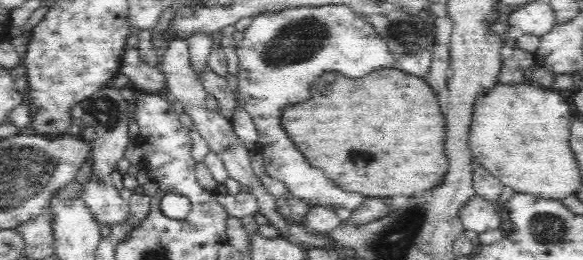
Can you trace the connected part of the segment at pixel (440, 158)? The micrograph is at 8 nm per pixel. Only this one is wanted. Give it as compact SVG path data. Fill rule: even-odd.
M379 69L363 79L349 79L341 73L325 73L311 89L311 99L307 103L289 105L283 109L281 125L299 153L315 169L321 169L339 189L383 201L393 197L421 197L423 193L439 187L447 175L447 123L443 115L445 109L439 105L437 95L425 79L411 77L401 69Z

